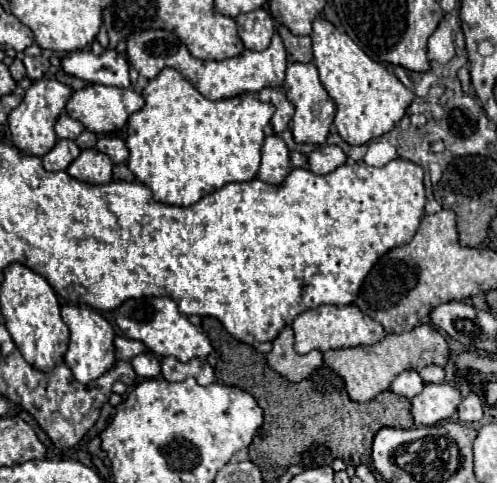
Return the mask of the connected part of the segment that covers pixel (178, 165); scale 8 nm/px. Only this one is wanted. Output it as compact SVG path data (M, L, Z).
M164 68L154 80L150 80L142 90L142 96L146 100L144 108L128 120L128 168L152 190L156 202L168 206L192 206L202 196L222 188L224 184L248 182L258 176L260 150L266 138L264 128L270 124L276 110L272 104L260 102L260 98L250 92L216 102L208 100L174 68Z

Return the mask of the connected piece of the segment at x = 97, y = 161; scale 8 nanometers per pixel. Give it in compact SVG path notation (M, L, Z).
M96 148L82 150L80 156L68 166L68 174L88 184L108 184L112 180L112 160Z

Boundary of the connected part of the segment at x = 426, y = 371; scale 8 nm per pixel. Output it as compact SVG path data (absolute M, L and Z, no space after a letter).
M426 366L420 370L420 376L424 382L442 382L444 380L444 368L440 366Z

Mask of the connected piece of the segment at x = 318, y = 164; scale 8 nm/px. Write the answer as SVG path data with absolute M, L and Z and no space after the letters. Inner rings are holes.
M320 146L308 154L308 164L314 174L330 174L338 166L346 164L348 156L340 146Z

